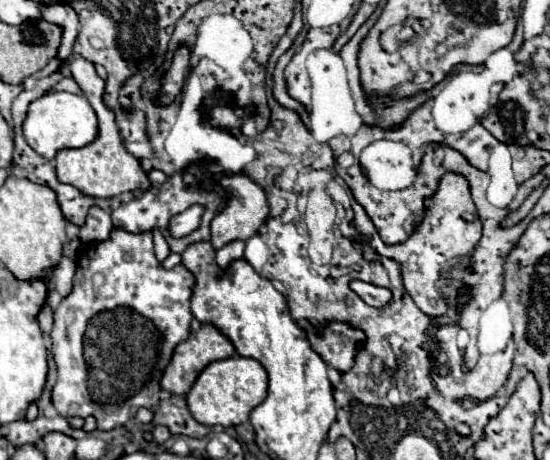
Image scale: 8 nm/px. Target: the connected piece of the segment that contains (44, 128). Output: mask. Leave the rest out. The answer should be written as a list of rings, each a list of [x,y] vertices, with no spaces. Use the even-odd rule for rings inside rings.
[[[51,91],[29,105],[29,113],[23,123],[23,135],[33,151],[51,161],[61,149],[89,145],[97,137],[97,115],[83,95]]]

